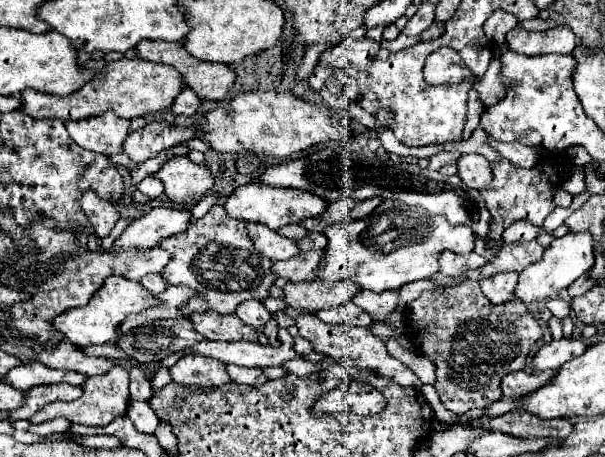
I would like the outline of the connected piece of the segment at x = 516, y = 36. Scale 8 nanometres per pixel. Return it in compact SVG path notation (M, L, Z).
M516 26L506 34L506 44L524 56L572 54L576 48L576 36L566 26L554 26L546 32L528 32L522 26Z

